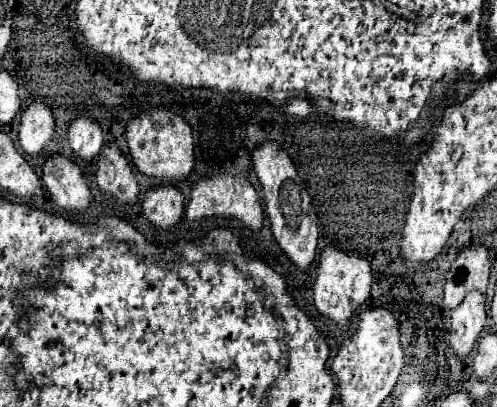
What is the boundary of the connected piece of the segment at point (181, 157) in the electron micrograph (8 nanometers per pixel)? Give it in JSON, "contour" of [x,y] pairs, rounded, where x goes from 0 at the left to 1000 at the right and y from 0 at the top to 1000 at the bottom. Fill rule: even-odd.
{"contour":[[[322,265],[282,280],[258,305],[258,359],[274,418],[298,437],[330,442],[338,452],[358,452],[382,437],[390,418],[390,349],[386,314],[354,280]]]}

